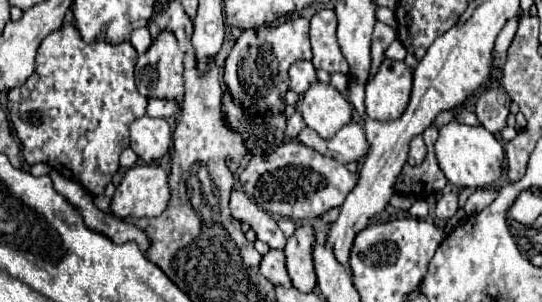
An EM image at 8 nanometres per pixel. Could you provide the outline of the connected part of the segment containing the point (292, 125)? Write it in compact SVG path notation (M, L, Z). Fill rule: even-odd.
M296 111L296 113L286 121L286 135L288 135L290 139L296 139L298 133L300 133L304 127L306 127L306 123L304 123L302 115Z

